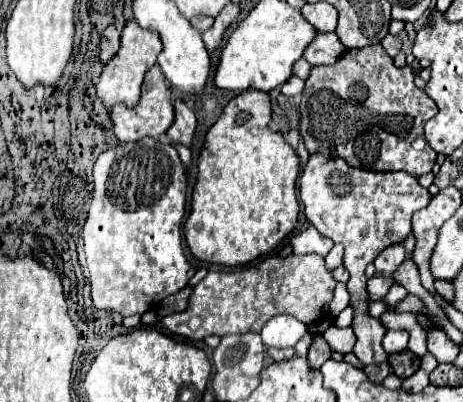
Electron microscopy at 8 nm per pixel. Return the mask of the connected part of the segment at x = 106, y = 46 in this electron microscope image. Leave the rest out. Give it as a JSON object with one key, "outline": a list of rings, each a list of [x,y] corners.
{"outline":[[[110,25],[110,27],[106,27],[106,31],[102,33],[100,59],[102,59],[104,63],[110,61],[110,59],[116,55],[118,49],[120,49],[120,31],[118,31],[114,25]]]}

